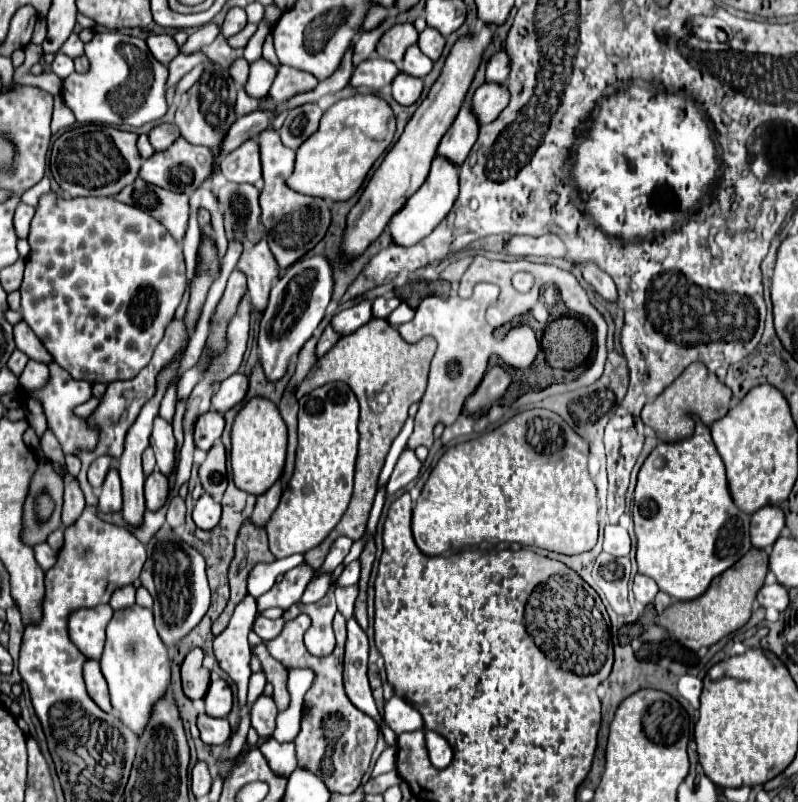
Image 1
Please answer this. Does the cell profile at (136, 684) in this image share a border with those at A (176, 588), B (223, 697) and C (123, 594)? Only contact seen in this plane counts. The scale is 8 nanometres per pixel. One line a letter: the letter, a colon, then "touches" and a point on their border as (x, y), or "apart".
A: touches (157, 631)
B: apart
C: touches (124, 607)

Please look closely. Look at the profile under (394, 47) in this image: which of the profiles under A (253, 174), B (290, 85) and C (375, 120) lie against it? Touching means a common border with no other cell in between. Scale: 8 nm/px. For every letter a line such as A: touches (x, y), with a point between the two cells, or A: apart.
A: apart
B: apart
C: apart

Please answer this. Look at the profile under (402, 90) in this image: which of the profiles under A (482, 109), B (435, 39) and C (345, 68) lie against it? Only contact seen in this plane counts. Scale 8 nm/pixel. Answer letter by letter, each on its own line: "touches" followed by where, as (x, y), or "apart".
A: apart
B: apart
C: apart

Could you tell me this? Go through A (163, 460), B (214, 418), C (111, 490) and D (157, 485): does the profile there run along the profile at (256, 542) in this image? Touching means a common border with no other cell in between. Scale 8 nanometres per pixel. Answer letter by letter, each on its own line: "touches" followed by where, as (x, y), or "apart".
A: apart
B: apart
C: apart
D: apart

